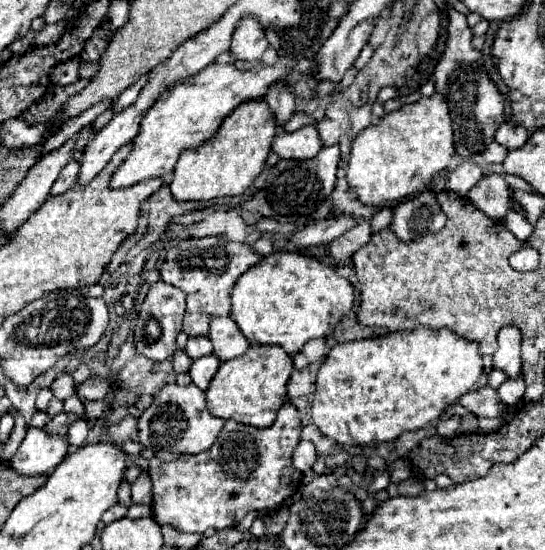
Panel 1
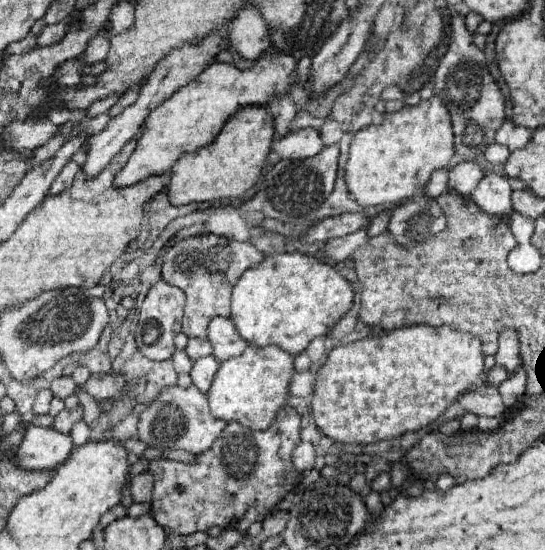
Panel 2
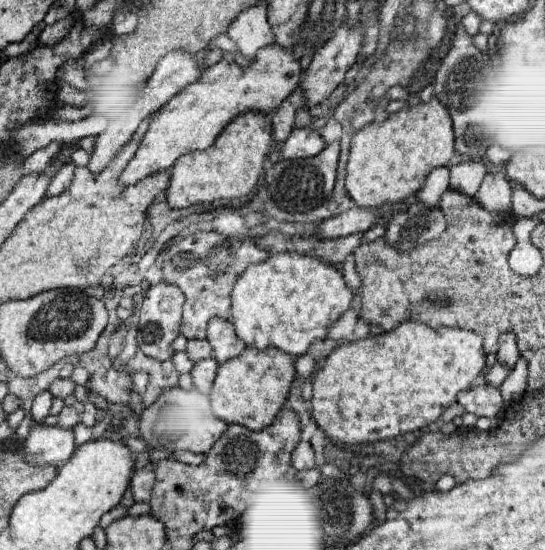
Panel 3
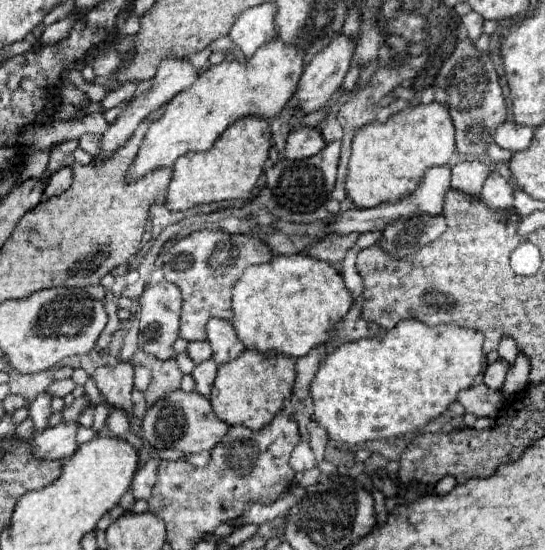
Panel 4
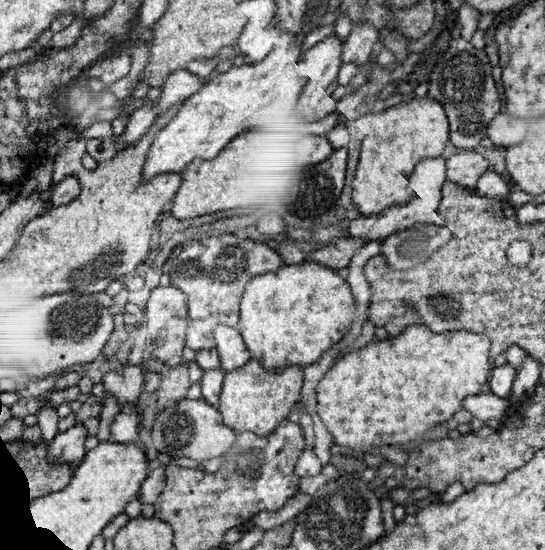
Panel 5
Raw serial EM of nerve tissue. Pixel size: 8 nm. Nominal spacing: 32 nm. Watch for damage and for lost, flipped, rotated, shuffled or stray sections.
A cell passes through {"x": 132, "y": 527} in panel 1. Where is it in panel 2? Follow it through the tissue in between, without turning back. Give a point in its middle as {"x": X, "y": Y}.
{"x": 131, "y": 542}

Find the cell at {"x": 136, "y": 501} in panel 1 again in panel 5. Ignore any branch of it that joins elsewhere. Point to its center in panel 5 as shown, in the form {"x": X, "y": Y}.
{"x": 153, "y": 485}

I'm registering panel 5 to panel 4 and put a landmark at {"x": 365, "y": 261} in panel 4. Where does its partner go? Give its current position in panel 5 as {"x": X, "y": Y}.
{"x": 372, "y": 268}

